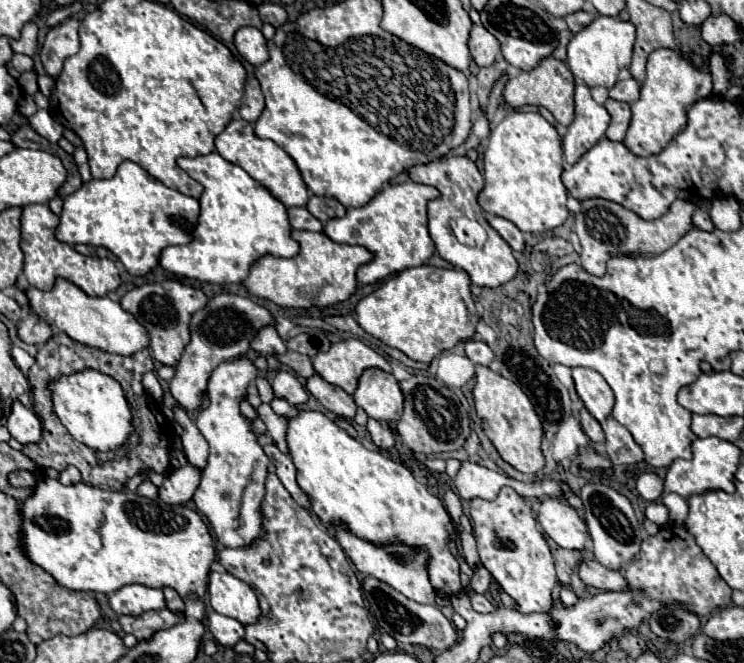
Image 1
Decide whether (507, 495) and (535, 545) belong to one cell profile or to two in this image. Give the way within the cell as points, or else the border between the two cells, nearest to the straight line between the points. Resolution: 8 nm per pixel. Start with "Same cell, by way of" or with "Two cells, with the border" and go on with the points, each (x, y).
Same cell, by way of (510, 519), (535, 539)

